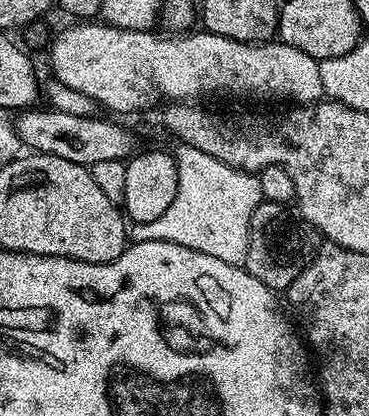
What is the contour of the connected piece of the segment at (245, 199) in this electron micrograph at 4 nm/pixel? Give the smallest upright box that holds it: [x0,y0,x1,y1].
[130,144,264,265]

